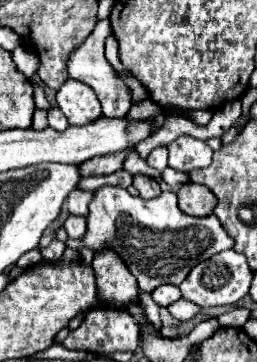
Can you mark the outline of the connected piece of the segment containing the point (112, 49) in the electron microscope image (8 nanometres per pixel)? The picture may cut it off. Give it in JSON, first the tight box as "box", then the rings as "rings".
{"box":[105,34,134,77],"rings":[[[112,34],[108,36],[105,41],[105,56],[119,74],[125,77],[134,77],[131,72],[125,69],[122,65],[119,59],[118,42]]]}

